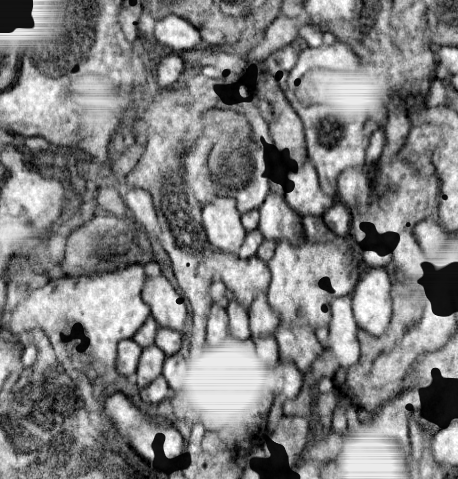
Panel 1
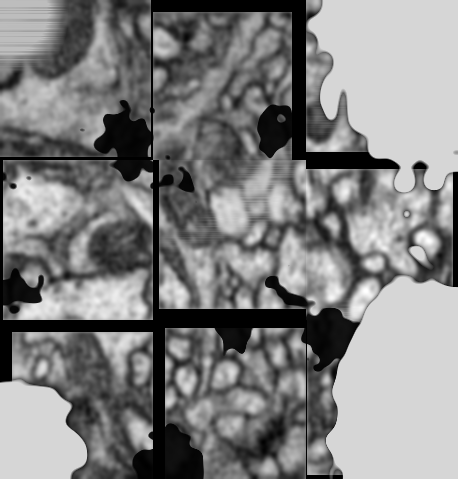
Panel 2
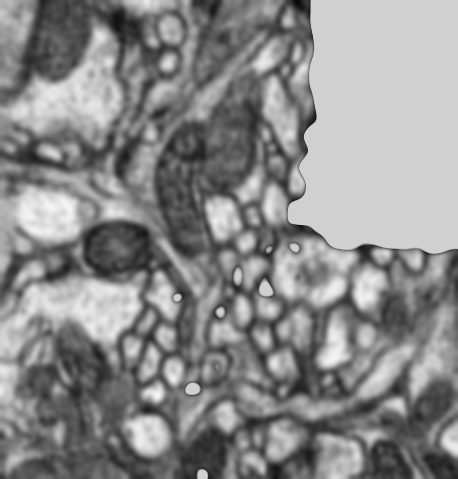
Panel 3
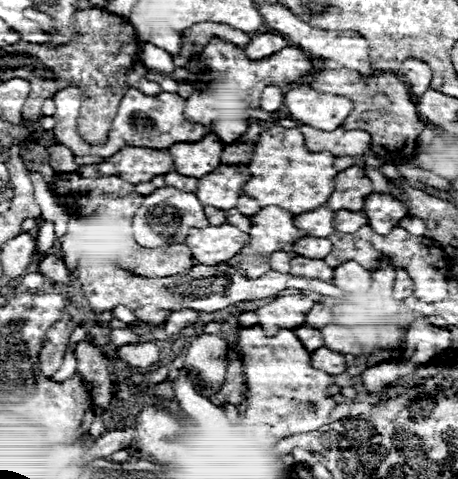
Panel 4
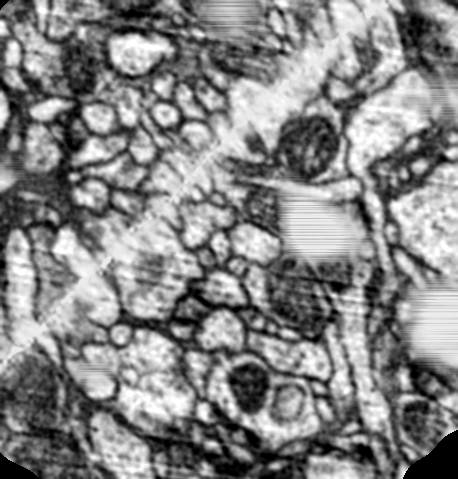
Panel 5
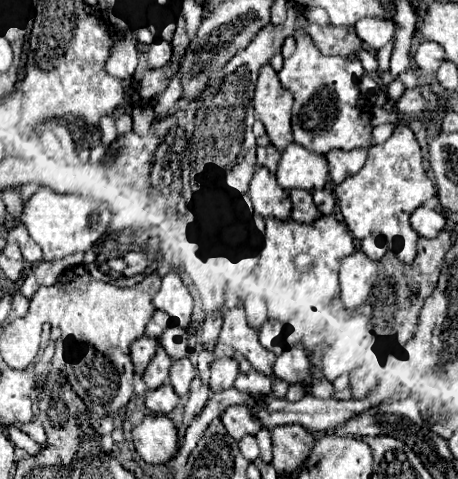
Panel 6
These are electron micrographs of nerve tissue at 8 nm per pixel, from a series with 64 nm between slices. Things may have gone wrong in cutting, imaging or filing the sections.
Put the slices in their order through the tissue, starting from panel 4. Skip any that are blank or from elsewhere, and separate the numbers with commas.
4, 1, 2, 5, 3, 6

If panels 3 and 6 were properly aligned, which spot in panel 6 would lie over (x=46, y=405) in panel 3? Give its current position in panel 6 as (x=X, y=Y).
(x=55, y=411)

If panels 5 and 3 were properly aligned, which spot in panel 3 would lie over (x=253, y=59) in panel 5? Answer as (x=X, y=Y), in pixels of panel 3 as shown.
(x=73, y=346)

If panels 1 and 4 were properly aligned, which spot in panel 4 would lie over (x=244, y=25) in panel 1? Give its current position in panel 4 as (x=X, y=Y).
(x=20, y=188)

